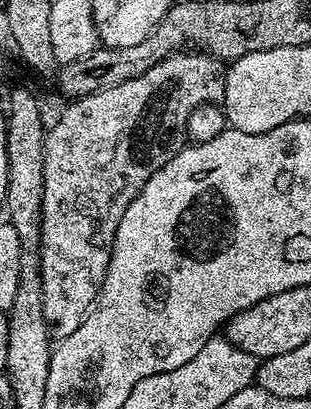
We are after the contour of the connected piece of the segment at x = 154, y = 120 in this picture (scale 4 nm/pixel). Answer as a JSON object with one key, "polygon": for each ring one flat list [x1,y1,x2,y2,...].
{"polygon":[[183,51,173,53,166,57,150,71,144,71,144,75,136,75,134,79,128,79,124,83,116,83,116,87,108,87,104,91,96,91,87,97,80,97,69,102,70,105,58,117,58,122,49,126,44,147,44,207,42,208,42,230,40,231,40,275,42,276,42,294,44,295,44,319,50,328,51,338,61,339,72,335,80,323,90,314,94,308,98,294,102,291,102,284,106,278,106,272,110,266,112,255,112,243,116,239,116,227,120,227,120,219,124,219,124,211,128,211,128,203,140,195,144,183,168,163,187,144,187,125,189,116,203,104,215,104,221,102,225,95,225,79,227,70,223,62,208,53,201,51]]}

